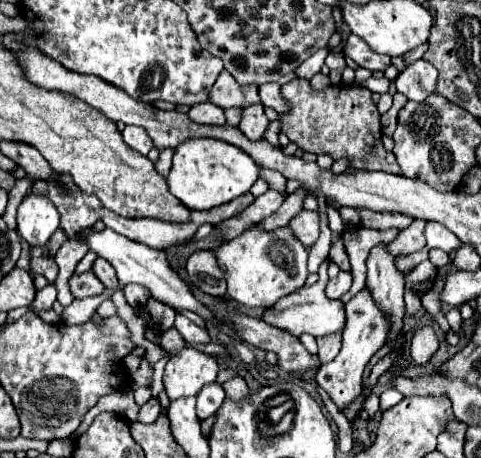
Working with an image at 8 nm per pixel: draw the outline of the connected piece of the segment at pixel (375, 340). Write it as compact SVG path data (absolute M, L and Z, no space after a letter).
M362 288L346 304L346 328L342 332L340 354L332 362L320 366L320 370L316 374L318 384L328 392L328 396L332 398L332 402L338 406L340 412L344 412L344 408L360 396L360 392L362 392L362 372L364 372L366 364L370 362L370 358L384 346L388 332L390 332L390 320L386 318L386 312L378 308L370 290Z

